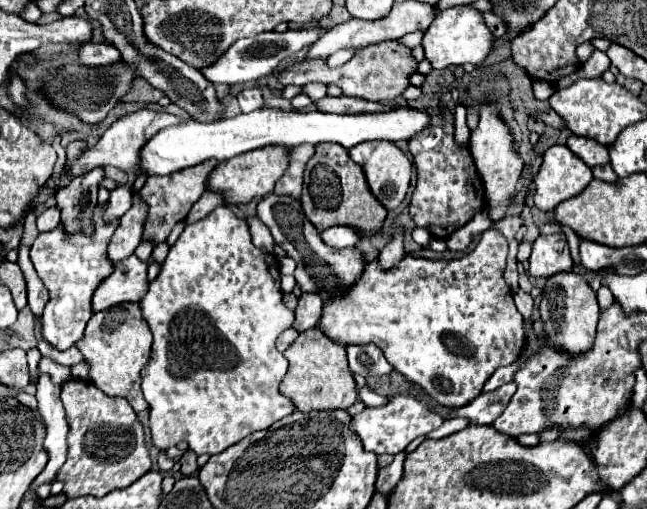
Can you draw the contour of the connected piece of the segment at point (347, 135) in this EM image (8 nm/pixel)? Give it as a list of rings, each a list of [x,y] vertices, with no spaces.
[[[397,105],[395,109],[389,111],[379,111],[379,113],[357,113],[357,115],[337,115],[337,113],[321,113],[321,111],[283,111],[283,109],[257,109],[251,113],[241,113],[239,117],[233,119],[221,119],[215,123],[199,123],[199,121],[183,121],[181,125],[167,127],[159,131],[149,143],[147,149],[143,149],[143,161],[139,167],[139,173],[145,171],[147,175],[169,175],[173,171],[199,165],[201,161],[207,159],[217,159],[225,161],[235,155],[241,155],[245,151],[253,151],[265,145],[319,145],[319,143],[337,143],[343,145],[345,149],[355,147],[357,143],[363,141],[375,141],[375,139],[385,139],[385,141],[409,141],[413,135],[421,133],[427,125],[431,123],[431,117],[425,109],[415,109],[415,107],[401,107]]]

